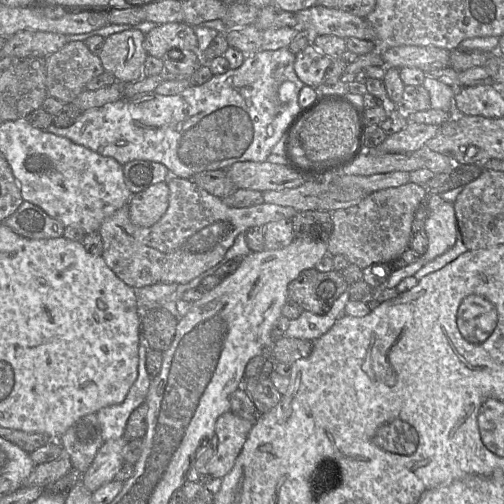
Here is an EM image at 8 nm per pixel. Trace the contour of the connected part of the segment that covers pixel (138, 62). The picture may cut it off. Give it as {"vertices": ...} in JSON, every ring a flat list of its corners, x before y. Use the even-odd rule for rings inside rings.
{"vertices":[[138,29,114,33,104,40,99,54,104,71,111,73,120,84,132,83,143,76,147,57,144,34]]}

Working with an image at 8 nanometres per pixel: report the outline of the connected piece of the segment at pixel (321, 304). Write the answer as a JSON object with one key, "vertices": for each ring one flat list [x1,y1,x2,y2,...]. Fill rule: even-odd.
{"vertices":[[309,268,289,283,288,300,297,303,303,310,323,315,348,288,349,284,340,271,320,272]]}

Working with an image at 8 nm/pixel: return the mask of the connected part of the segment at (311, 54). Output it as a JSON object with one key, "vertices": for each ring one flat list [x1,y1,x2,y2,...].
{"vertices":[[311,43,295,55,294,70,304,85,316,88,323,83,332,61]]}

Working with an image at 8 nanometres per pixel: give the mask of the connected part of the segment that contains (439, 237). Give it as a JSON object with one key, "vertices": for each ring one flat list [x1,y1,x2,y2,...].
{"vertices":[[442,202,427,218,423,230,428,238,426,252,420,258,403,268,392,270,388,279,380,286,371,289,371,299,387,288,393,288,406,277,413,276,426,263,440,256,450,249,458,236,458,225,454,205,451,202]]}

